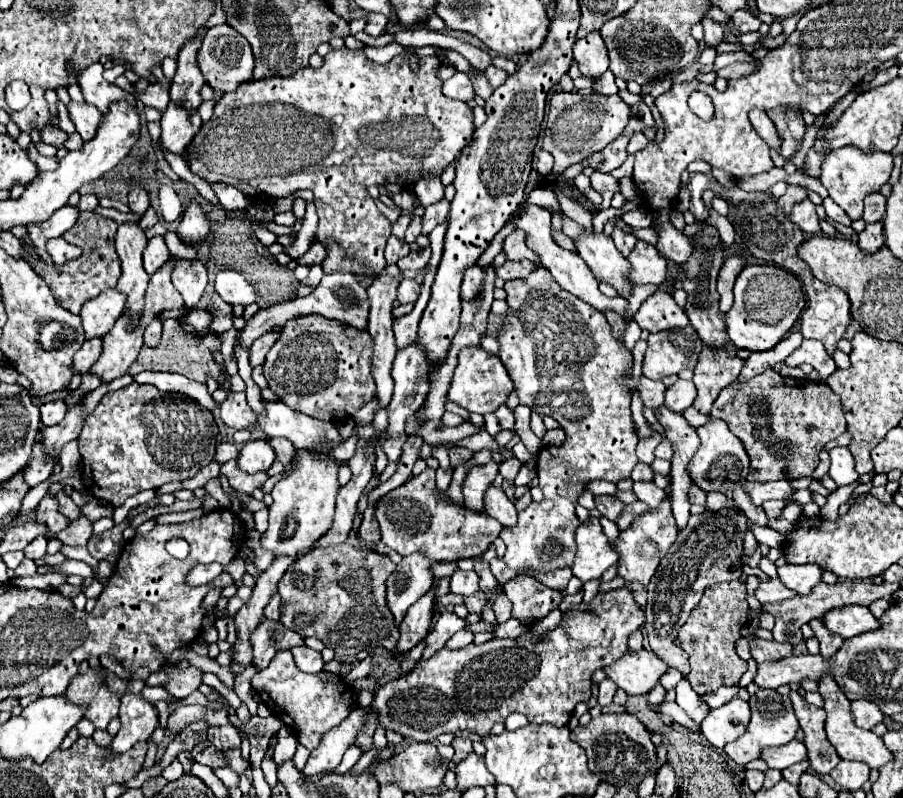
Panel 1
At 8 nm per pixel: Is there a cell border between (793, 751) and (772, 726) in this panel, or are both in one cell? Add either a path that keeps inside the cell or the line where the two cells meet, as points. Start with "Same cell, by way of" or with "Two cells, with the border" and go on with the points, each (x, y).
Two cells, with the border (760, 759), (760, 754), (763, 749), (769, 747), (780, 747), (790, 742), (790, 740), (795, 739)

